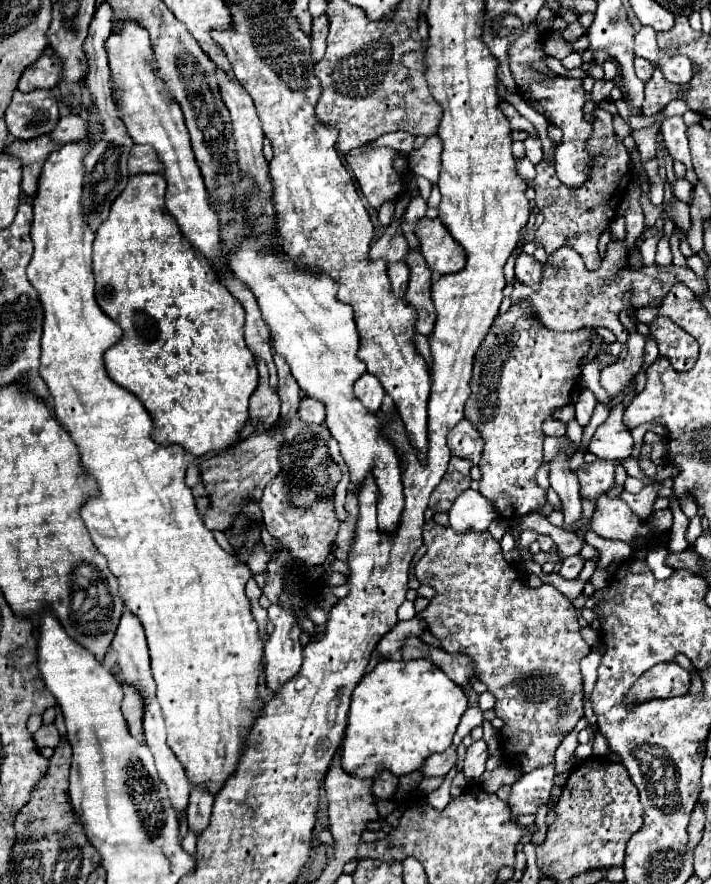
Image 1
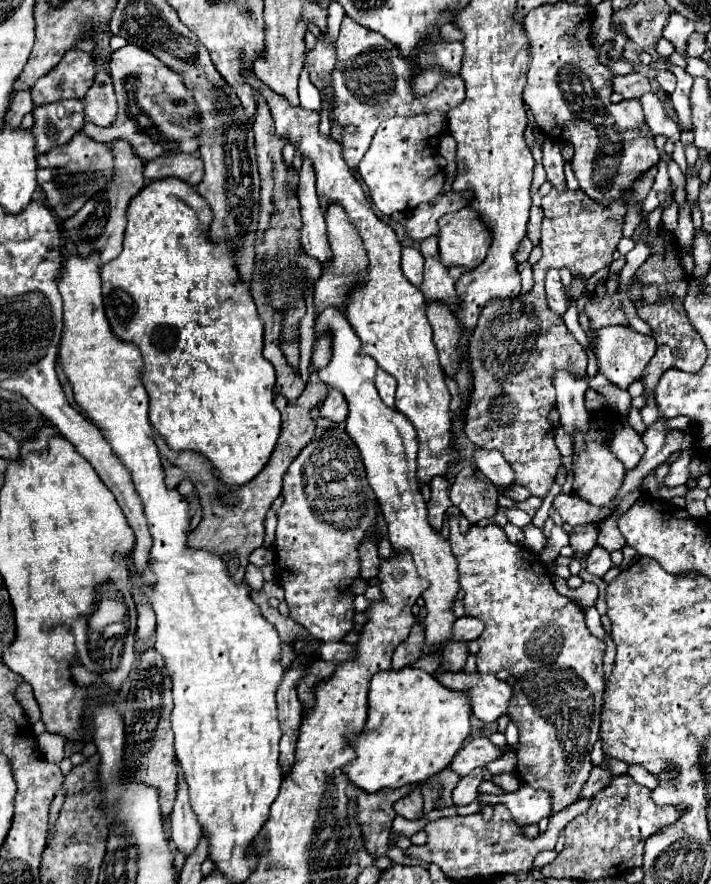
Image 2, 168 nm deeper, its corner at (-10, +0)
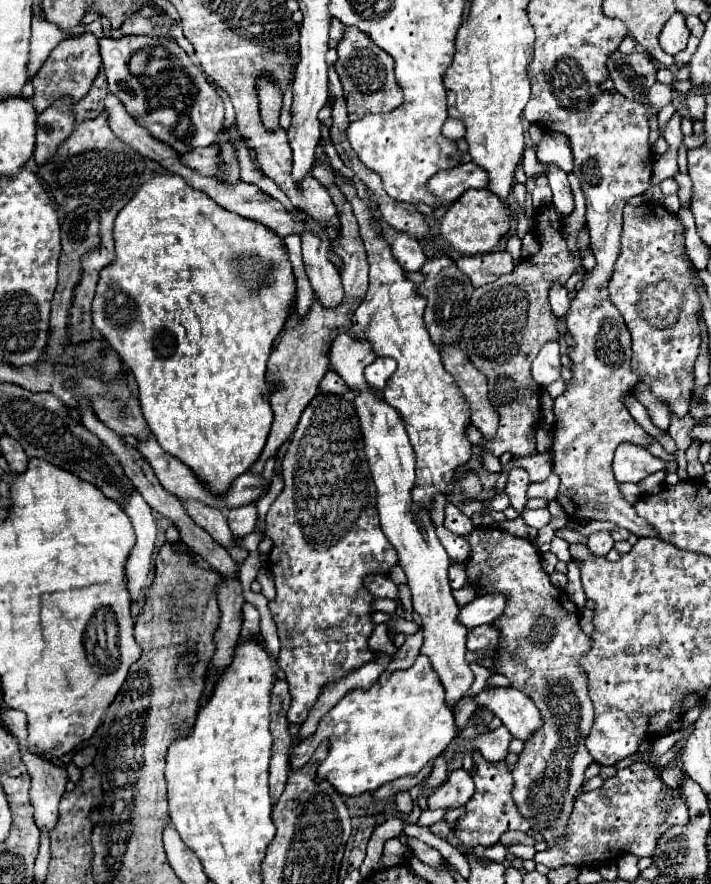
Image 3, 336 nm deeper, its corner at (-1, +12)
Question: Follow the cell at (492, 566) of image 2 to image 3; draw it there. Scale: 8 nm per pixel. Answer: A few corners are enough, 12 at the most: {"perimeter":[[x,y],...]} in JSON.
{"perimeter":[[476,527],[468,585],[502,593],[492,659],[544,725],[512,795],[552,847],[594,761],[578,607],[530,539]]}

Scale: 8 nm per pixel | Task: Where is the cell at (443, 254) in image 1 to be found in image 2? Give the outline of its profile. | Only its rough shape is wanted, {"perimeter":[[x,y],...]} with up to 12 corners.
{"perimeter":[[469,207],[443,215],[445,265],[475,269],[491,231]]}

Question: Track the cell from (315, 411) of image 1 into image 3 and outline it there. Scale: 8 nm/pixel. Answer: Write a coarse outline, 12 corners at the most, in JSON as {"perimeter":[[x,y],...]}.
{"perimeter":[[334,371],[320,381],[320,391],[352,399],[352,391]]}

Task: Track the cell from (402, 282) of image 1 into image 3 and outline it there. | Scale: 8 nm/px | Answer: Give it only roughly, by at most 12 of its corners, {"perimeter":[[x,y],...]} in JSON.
{"perimeter":[[410,235],[392,243],[392,255],[406,273],[426,261],[422,245]]}

